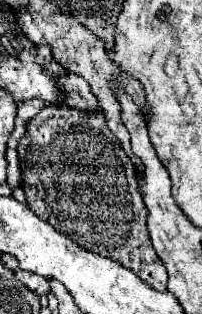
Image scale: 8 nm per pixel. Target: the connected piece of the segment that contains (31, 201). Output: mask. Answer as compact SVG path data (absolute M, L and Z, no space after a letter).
M67 103L45 105L27 123L27 131L19 139L17 153L19 153L19 167L21 167L21 187L25 191L27 205L43 221L53 225L59 233L71 237L73 241L77 241L79 245L95 253L101 253L101 257L119 261L121 265L129 267L137 277L143 279L145 269L141 267L151 265L151 255L141 253L141 247L139 247L139 245L145 245L141 243L141 237L147 237L147 245L149 245L147 207L139 193L135 165L123 151L117 137L107 127L105 115L103 113L87 115L75 107L69 107Z

